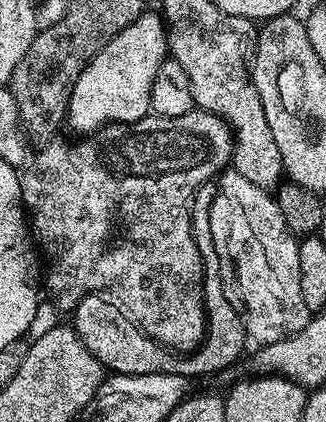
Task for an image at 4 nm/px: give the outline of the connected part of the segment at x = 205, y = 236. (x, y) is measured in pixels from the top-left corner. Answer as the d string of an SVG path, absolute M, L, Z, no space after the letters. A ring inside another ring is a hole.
M214 182L202 183L199 190L195 192L195 202L191 204L191 228L195 234L197 241L197 249L201 253L201 261L203 262L203 304L207 310L207 335L203 339L203 344L190 353L169 353L168 348L160 345L156 339L150 339L135 324L132 319L128 319L126 314L110 298L104 297L102 294L96 293L87 295L76 305L73 312L73 326L79 340L85 345L85 349L89 349L89 353L93 353L93 357L97 357L97 361L108 372L117 375L144 375L145 373L173 373L174 375L185 375L194 377L194 375L215 375L218 371L223 371L226 367L231 367L239 359L239 354L243 351L243 346L249 343L247 337L247 329L243 325L243 316L240 308L227 296L227 291L223 288L223 275L219 272L219 255L221 259L221 251L215 248L217 236L211 231L211 206L215 200L216 184Z

